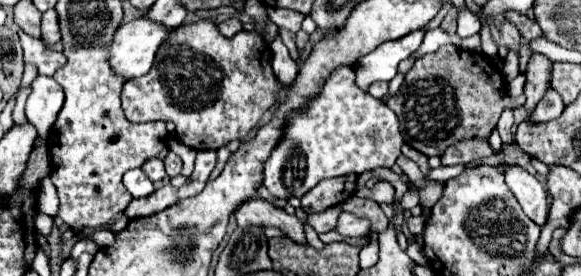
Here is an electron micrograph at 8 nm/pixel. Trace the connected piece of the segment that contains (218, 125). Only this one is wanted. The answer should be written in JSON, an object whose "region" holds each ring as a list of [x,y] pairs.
{"region":[[[198,20],[174,28],[160,44],[150,72],[124,84],[122,108],[132,122],[174,122],[178,140],[194,150],[218,150],[230,140],[246,138],[262,114],[276,102],[278,92],[280,84],[272,74],[270,48],[260,34],[242,30],[234,38],[226,38],[212,20]]]}

